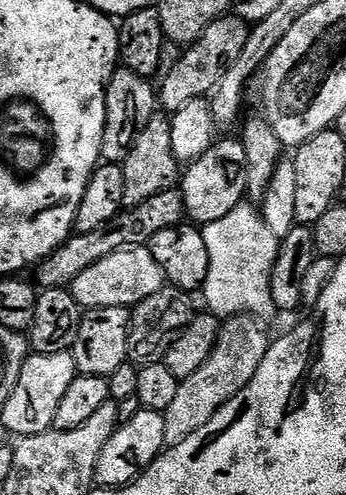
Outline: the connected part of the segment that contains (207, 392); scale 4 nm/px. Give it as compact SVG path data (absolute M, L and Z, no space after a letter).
M230 316L221 325L221 330L217 334L217 341L211 350L211 358L191 374L191 378L181 381L179 394L175 394L175 402L165 413L165 442L172 446L183 442L195 430L207 426L211 418L224 406L228 400L243 386L255 378L255 370L259 370L259 362L267 354L271 343L271 336L261 329L262 321L251 316Z

